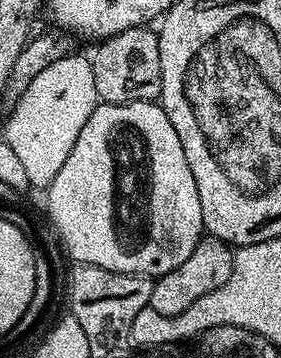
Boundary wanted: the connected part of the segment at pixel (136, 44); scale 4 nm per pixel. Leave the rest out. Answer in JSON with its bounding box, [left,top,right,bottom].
[90,26,162,104]

